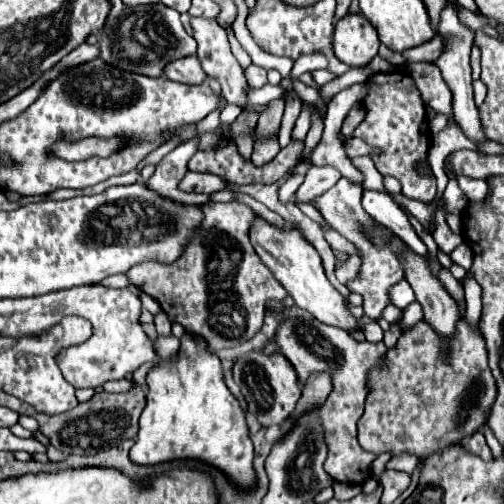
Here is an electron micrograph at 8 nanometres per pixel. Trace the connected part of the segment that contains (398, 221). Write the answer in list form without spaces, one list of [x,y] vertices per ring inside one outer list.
[[[364,190],[362,206],[376,222],[380,222],[388,230],[392,230],[406,246],[410,246],[412,252],[416,252],[418,256],[426,256],[428,254],[426,244],[418,238],[418,234],[410,226],[406,214],[400,210],[400,206],[386,192]]]

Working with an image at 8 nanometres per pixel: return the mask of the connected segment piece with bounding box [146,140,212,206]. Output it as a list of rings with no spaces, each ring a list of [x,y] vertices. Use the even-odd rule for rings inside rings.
[[[196,140],[190,144],[176,146],[156,166],[156,172],[146,182],[146,186],[152,188],[154,192],[158,192],[170,200],[178,200],[178,202],[188,202],[188,204],[196,204],[196,206],[212,202],[210,196],[206,196],[206,194],[186,194],[186,192],[178,190],[178,184],[180,184],[182,176],[188,172],[188,162],[194,154],[196,154]]]

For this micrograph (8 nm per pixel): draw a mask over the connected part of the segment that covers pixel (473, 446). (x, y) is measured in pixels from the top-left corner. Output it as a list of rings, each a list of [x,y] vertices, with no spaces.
[[[474,432],[474,436],[466,436],[466,446],[464,446],[468,452],[484,458],[484,460],[490,460],[492,458],[492,452],[482,436],[482,432]]]

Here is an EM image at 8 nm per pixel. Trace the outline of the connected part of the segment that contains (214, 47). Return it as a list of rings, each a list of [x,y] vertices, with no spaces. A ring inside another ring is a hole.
[[[190,18],[190,22],[192,22],[192,28],[194,28],[194,40],[198,42],[198,58],[200,58],[200,64],[204,68],[204,72],[208,76],[218,78],[218,82],[222,84],[222,94],[224,94],[228,104],[236,104],[240,108],[246,108],[248,106],[248,98],[246,98],[248,84],[246,84],[246,78],[244,78],[242,66],[238,64],[238,60],[230,52],[230,44],[228,44],[226,32],[218,26],[216,20]]]

